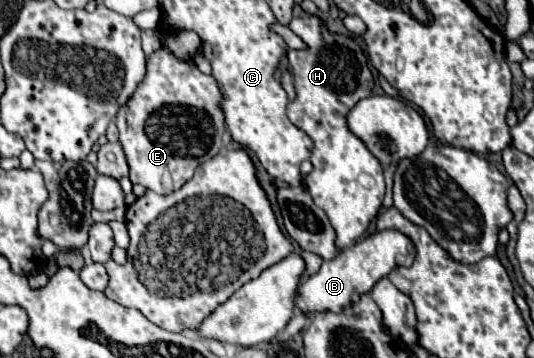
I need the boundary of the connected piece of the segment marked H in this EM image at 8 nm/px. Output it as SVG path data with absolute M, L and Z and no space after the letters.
M319 16L293 18L289 28L305 42L303 50L287 50L295 86L295 100L287 104L287 116L313 140L309 156L313 170L303 184L335 228L337 248L349 248L367 232L385 194L383 166L347 126L347 112L371 94L373 74L363 48L347 34L329 32Z

